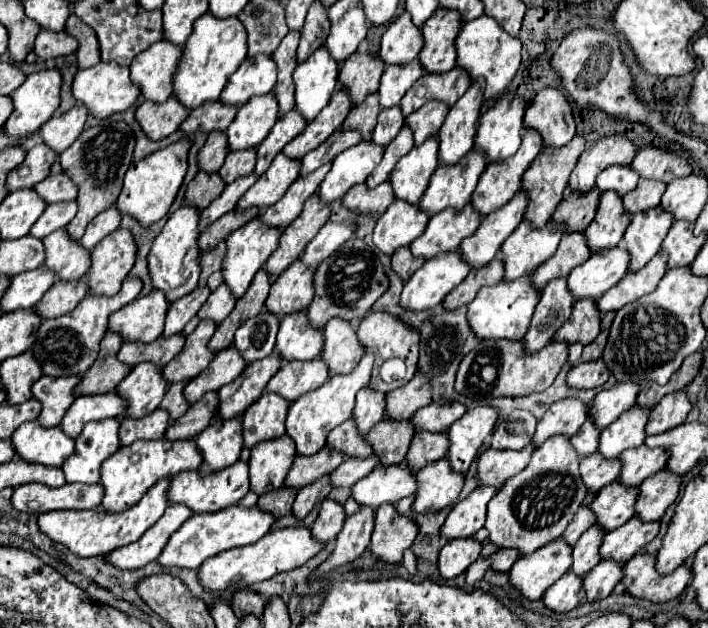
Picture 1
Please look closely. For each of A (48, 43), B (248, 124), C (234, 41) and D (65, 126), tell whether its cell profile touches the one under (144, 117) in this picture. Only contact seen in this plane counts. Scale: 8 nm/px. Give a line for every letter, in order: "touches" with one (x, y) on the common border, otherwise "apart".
A: apart
B: apart
C: touches (180, 102)
D: apart

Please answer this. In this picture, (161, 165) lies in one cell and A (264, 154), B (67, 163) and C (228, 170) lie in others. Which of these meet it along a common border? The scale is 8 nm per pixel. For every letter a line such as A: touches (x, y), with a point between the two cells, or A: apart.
A: apart
B: touches (122, 184)
C: apart

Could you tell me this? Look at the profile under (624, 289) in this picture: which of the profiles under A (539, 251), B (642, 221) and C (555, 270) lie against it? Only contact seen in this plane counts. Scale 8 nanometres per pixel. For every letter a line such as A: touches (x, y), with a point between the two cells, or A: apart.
A: apart
B: touches (645, 265)
C: apart

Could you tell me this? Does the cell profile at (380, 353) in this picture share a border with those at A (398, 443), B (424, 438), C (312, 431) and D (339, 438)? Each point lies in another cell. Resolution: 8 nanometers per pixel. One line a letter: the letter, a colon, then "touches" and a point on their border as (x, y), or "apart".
A: apart
B: apart
C: touches (372, 365)
D: apart

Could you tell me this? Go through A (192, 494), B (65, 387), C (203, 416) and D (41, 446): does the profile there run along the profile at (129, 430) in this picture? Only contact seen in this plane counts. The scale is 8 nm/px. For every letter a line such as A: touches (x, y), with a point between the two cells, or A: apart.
A: apart
B: apart
C: touches (165, 429)
D: apart

